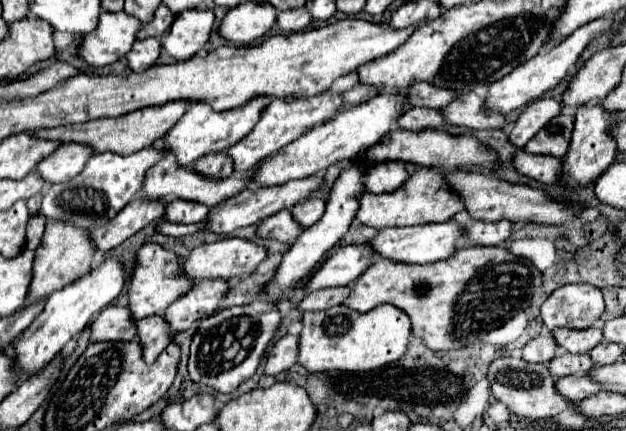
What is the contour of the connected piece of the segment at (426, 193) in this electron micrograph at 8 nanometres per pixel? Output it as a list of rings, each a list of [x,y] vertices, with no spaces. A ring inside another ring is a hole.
[[[416,166],[414,174],[394,192],[388,194],[360,194],[360,208],[356,212],[356,220],[360,220],[366,226],[372,226],[376,230],[386,226],[424,226],[432,222],[448,222],[456,212],[464,210],[460,204],[460,198],[452,194],[444,182],[444,178],[428,168]]]

